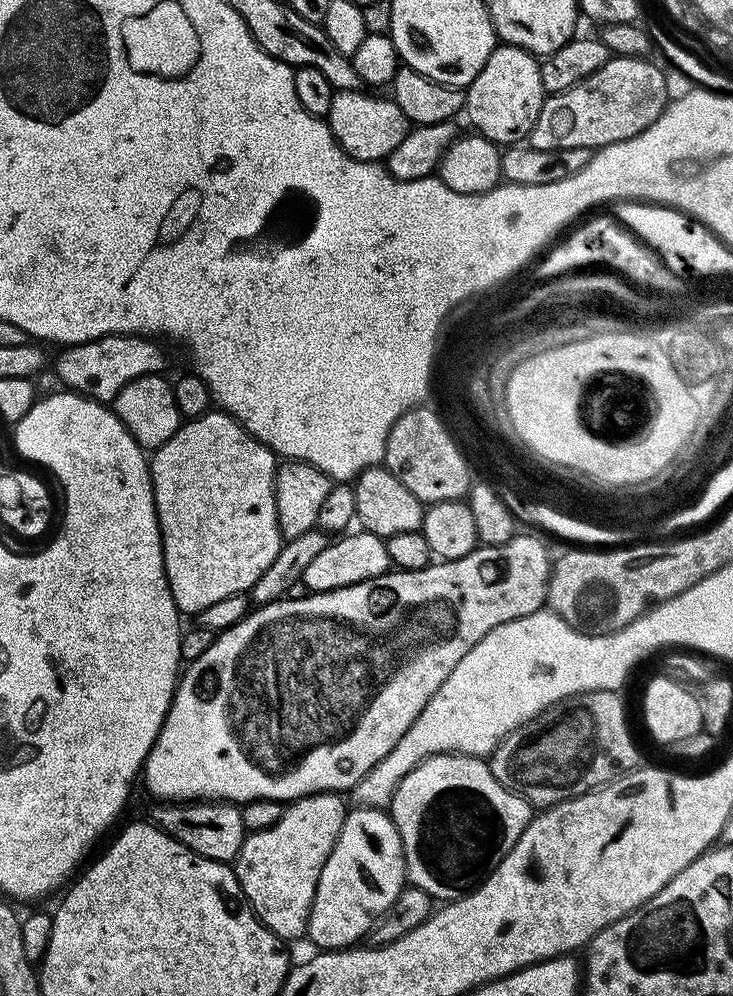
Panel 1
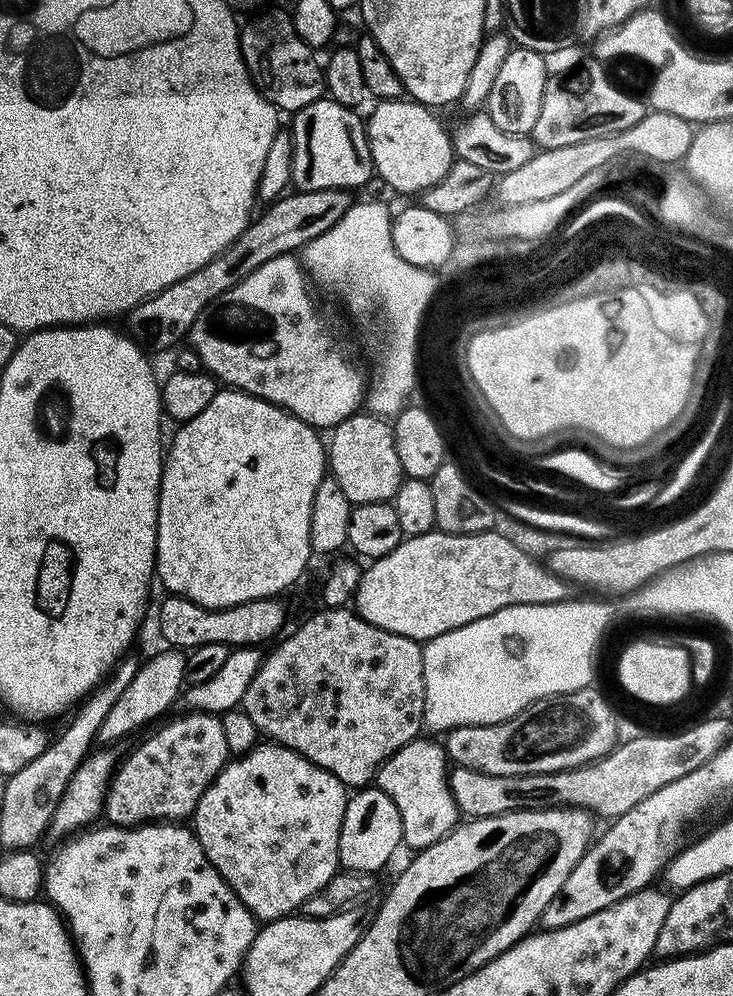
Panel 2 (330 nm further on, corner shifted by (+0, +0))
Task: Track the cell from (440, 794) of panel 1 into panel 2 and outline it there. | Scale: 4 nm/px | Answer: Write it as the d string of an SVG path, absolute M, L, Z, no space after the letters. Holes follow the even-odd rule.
M417 738L411 740L402 750L389 756L385 764L376 773L375 787L385 792L398 806L405 845L419 850L438 842L447 832L451 832L461 819L462 813L456 807L454 798L448 789L450 761L444 751L443 743Z

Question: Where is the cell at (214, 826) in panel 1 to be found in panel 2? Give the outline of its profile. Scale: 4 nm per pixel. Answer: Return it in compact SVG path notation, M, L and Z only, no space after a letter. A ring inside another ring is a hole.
M190 711L183 715L173 715L173 720L169 724L161 723L157 732L149 731L149 736L125 760L123 757L119 761L104 799L102 816L109 825L134 828L149 822L187 821L202 794L206 794L214 778L224 769L230 753L220 716Z

